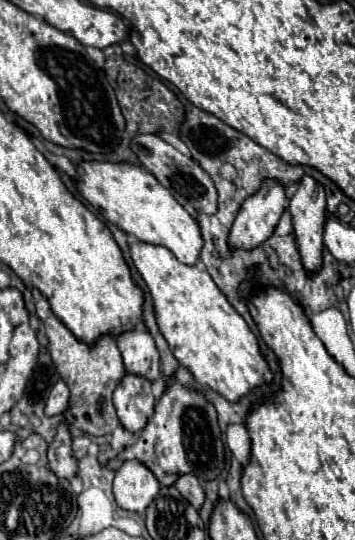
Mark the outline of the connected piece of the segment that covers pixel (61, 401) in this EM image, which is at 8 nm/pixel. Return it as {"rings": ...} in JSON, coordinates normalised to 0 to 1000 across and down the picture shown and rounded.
{"rings":[[[163,704],[146,722],[141,722],[141,737],[130,744],[130,767],[152,770],[152,767],[175,767],[192,752],[192,737],[197,737],[197,722],[186,715],[180,704]]]}

